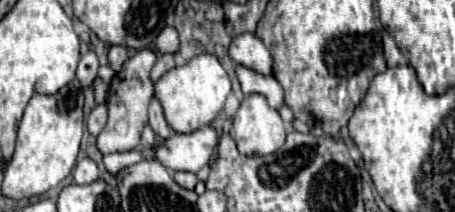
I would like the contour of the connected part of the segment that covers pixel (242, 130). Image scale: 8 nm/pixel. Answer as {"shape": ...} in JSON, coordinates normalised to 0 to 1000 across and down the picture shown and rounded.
{"shape":[[[547,448],[530,476],[530,505],[521,542],[512,552],[512,656],[521,675],[525,722],[534,731],[596,731],[626,675],[626,580],[613,552],[604,514],[587,495],[587,467],[578,448]]]}

